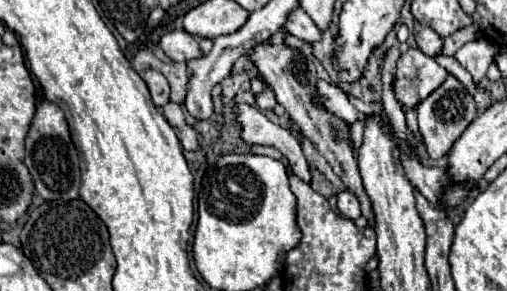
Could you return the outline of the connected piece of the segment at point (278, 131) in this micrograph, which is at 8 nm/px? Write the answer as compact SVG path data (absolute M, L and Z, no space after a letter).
M251 104L235 106L235 122L239 126L241 138L247 144L263 144L277 148L283 156L287 156L293 174L299 176L303 182L311 182L311 170L307 166L299 140L287 128L273 124L261 110Z

